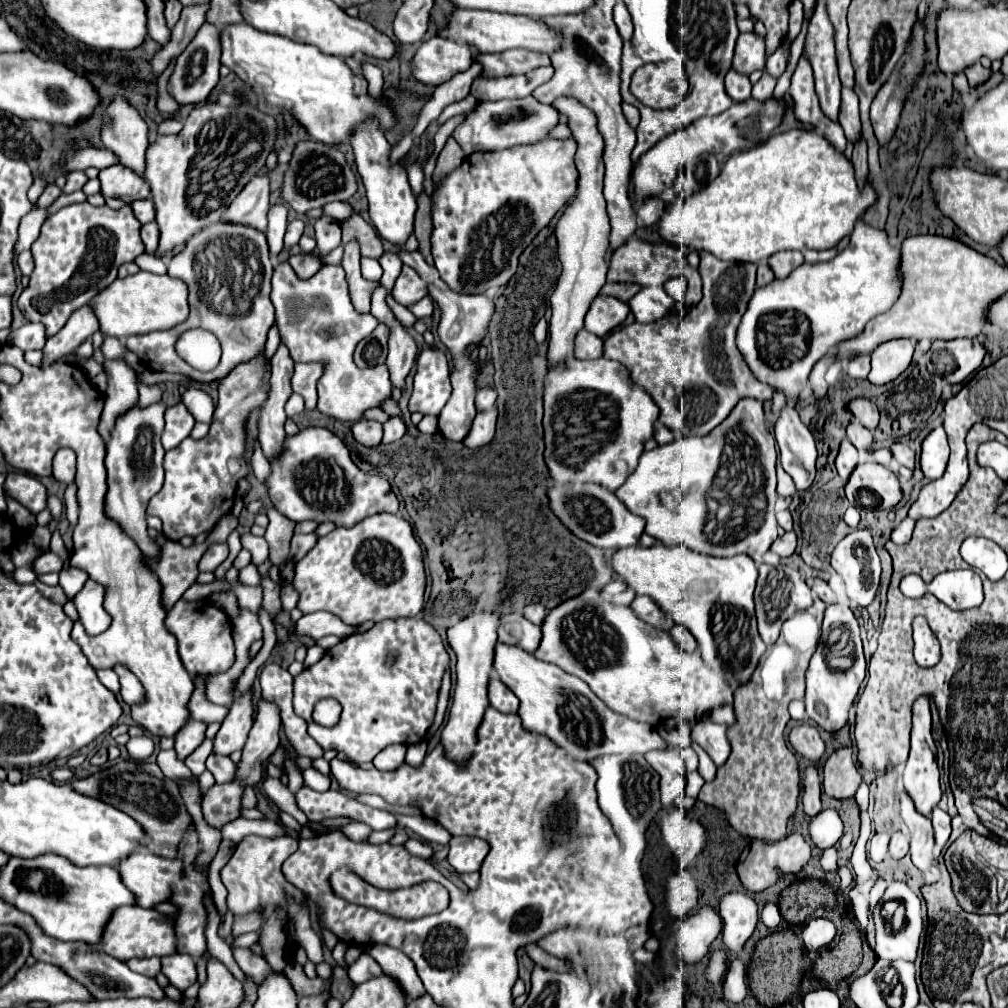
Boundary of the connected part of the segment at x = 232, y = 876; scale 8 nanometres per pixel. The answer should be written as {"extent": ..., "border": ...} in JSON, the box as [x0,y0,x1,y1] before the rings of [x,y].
{"extent":[221,836,305,920],"border":[[[247,836],[243,838],[233,856],[229,858],[229,862],[223,866],[221,870],[221,880],[227,888],[227,908],[233,914],[247,914],[257,910],[259,906],[265,908],[265,920],[273,914],[275,906],[283,906],[285,904],[285,894],[291,894],[293,898],[297,898],[299,902],[305,904],[305,896],[293,888],[283,872],[281,872],[281,864],[297,850],[297,838],[293,836],[281,836],[281,838],[261,838],[261,836]]]}

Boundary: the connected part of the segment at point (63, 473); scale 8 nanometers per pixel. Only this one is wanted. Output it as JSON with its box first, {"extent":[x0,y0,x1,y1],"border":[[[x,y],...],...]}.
{"extent":[53,448,75,484],"border":[[[71,448],[57,450],[53,458],[53,476],[65,484],[71,484],[75,480],[75,452]]]}

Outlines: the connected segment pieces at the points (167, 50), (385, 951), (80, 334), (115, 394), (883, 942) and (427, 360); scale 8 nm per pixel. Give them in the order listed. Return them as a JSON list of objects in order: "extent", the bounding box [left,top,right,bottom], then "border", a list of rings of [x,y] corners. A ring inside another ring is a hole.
[{"extent":[151,4,209,76],"border":[[[203,4],[203,6],[189,6],[189,8],[181,10],[181,18],[175,24],[175,28],[171,30],[173,38],[169,38],[169,42],[165,46],[161,46],[161,50],[151,58],[151,68],[153,68],[155,76],[163,74],[163,70],[169,66],[169,62],[187,48],[187,44],[193,40],[193,36],[205,22],[207,8],[209,6]]]},{"extent":[367,944,425,998],"border":[[[373,944],[367,948],[367,952],[379,962],[379,966],[383,968],[385,974],[393,976],[401,984],[407,998],[417,998],[417,996],[425,994],[423,982],[417,976],[413,960],[405,952],[395,950],[391,946],[383,946],[383,944]]]},{"extent":[41,306,99,368],"border":[[[83,306],[81,310],[75,310],[63,330],[49,338],[43,348],[43,360],[41,368],[49,368],[57,360],[61,360],[67,354],[73,354],[87,338],[91,338],[99,330],[99,322],[89,306]]]},{"extent":[97,360,139,444],"border":[[[107,360],[107,368],[109,368],[109,380],[107,380],[107,390],[103,394],[105,406],[103,406],[101,422],[97,428],[105,444],[109,440],[109,434],[117,418],[125,410],[131,410],[131,406],[135,406],[139,400],[135,372],[123,360]]]},{"extent":[875,884,925,984],"border":[[[891,884],[887,890],[885,890],[885,896],[883,896],[883,902],[885,900],[899,900],[903,906],[905,906],[905,926],[897,932],[897,934],[893,934],[893,932],[887,932],[885,930],[885,926],[881,926],[881,918],[879,918],[879,936],[875,936],[875,954],[879,956],[879,958],[883,958],[883,960],[889,960],[887,962],[890,967],[895,968],[899,981],[903,984],[905,984],[905,976],[903,976],[903,962],[909,962],[909,964],[913,964],[914,967],[914,961],[915,956],[917,956],[917,948],[919,948],[919,938],[921,938],[921,934],[923,934],[923,930],[925,930],[925,920],[923,920],[923,914],[921,914],[921,900],[909,890],[909,886],[905,886],[905,884]]]},{"extent":[409,348,451,416],"border":[[[435,348],[423,350],[417,356],[417,370],[411,392],[411,398],[417,402],[419,408],[411,408],[411,398],[409,398],[409,412],[439,416],[449,396],[451,396],[451,384],[449,384],[449,364],[445,352]]]}]

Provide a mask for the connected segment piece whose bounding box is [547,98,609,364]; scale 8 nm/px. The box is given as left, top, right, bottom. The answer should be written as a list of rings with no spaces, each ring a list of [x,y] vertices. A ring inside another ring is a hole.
[[[557,98],[553,102],[557,112],[567,116],[567,124],[573,132],[573,138],[577,142],[577,154],[575,154],[575,166],[579,172],[577,180],[577,194],[567,204],[565,212],[561,214],[555,234],[557,234],[557,256],[561,260],[563,272],[557,280],[555,292],[551,294],[551,322],[549,322],[549,352],[547,360],[561,362],[565,358],[571,358],[573,352],[573,338],[583,328],[583,318],[589,310],[591,300],[599,294],[601,286],[605,284],[607,274],[607,246],[609,246],[609,216],[605,212],[605,198],[603,198],[603,138],[597,130],[597,118],[587,108],[581,106],[581,102],[575,102],[575,98]]]

